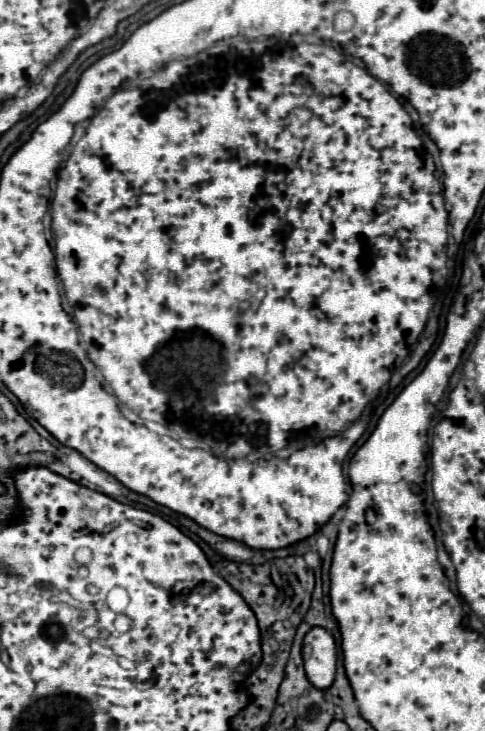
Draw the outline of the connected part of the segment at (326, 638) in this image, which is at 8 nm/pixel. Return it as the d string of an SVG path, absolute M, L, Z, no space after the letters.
M312 627L304 637L304 669L314 687L330 687L336 675L336 643L324 627Z

